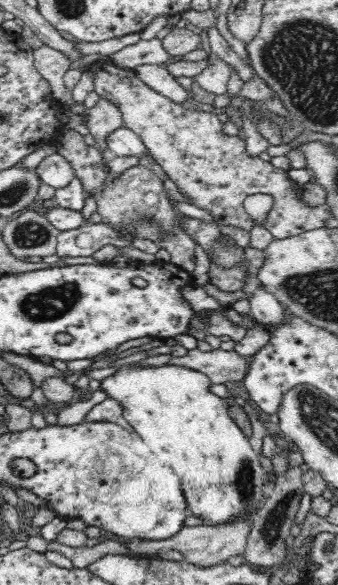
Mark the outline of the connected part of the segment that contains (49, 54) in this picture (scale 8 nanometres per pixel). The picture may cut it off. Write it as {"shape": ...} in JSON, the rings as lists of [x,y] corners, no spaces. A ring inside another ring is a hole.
{"shape":[[[43,45],[33,50],[33,63],[37,72],[49,82],[52,97],[56,103],[65,108],[70,107],[73,104],[71,90],[65,88],[65,84],[63,84],[65,72],[71,69],[69,58],[61,52]]]}

